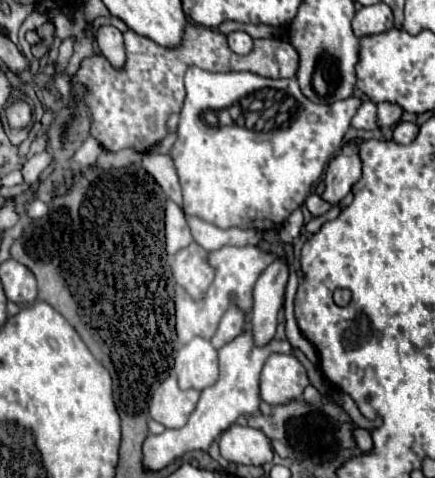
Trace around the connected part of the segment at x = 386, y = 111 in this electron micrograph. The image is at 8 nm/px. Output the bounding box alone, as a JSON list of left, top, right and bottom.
[378,103,402,127]

